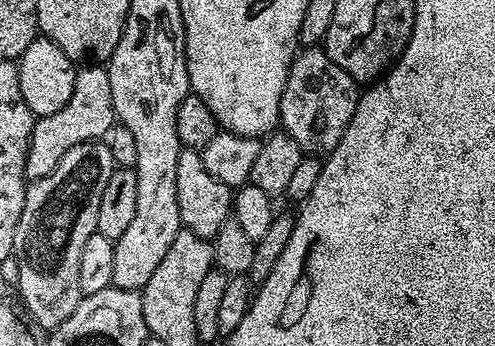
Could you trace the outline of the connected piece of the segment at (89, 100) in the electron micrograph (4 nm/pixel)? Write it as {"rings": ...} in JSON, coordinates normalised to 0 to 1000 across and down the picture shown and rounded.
{"rings":[[[182,179],[160,194],[149,211],[145,283],[129,295],[113,329],[75,338],[69,350],[65,399],[57,422],[53,457],[53,503],[63,523],[89,514],[121,480],[121,457],[145,434],[145,422],[162,422],[180,405],[206,405],[214,379],[234,353],[226,306],[226,237],[218,237],[212,194],[198,179]]]}

